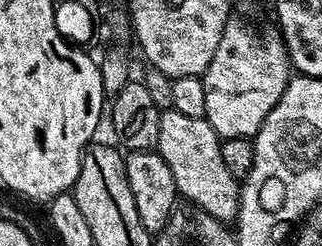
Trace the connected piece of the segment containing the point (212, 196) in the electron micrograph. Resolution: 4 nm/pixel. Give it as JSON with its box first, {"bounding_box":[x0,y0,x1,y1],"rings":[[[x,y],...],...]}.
{"bounding_box":[155,109,241,225],"rings":[[[174,109],[162,112],[155,147],[173,173],[176,192],[182,198],[184,195],[190,206],[200,207],[209,213],[209,217],[217,217],[217,221],[228,225],[238,220],[241,183],[225,166],[219,134],[207,119],[185,117],[185,113],[177,113]]]}

